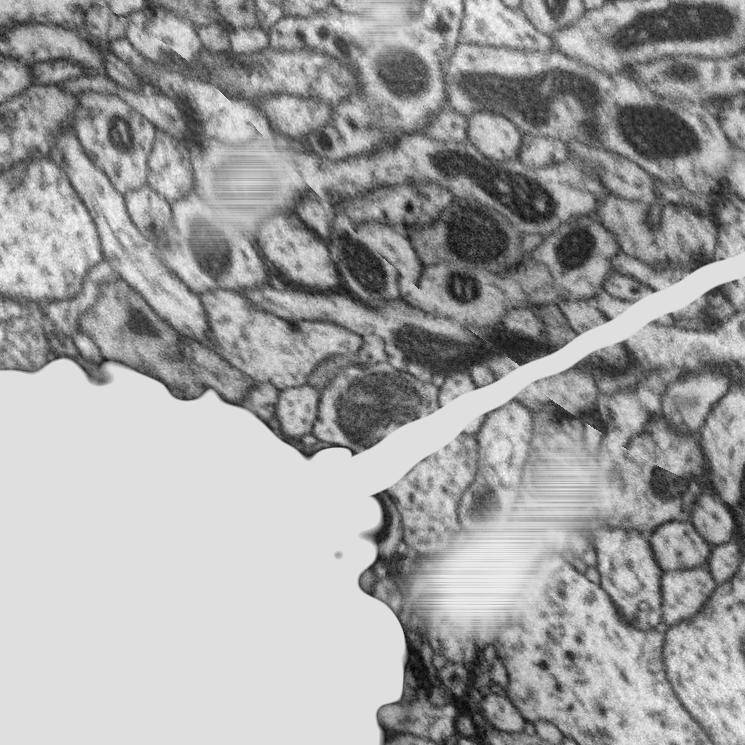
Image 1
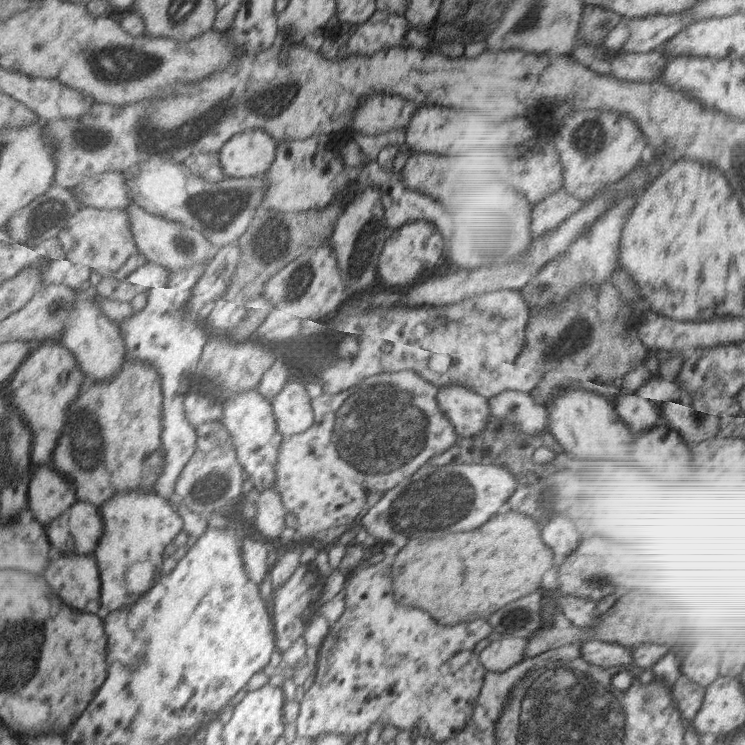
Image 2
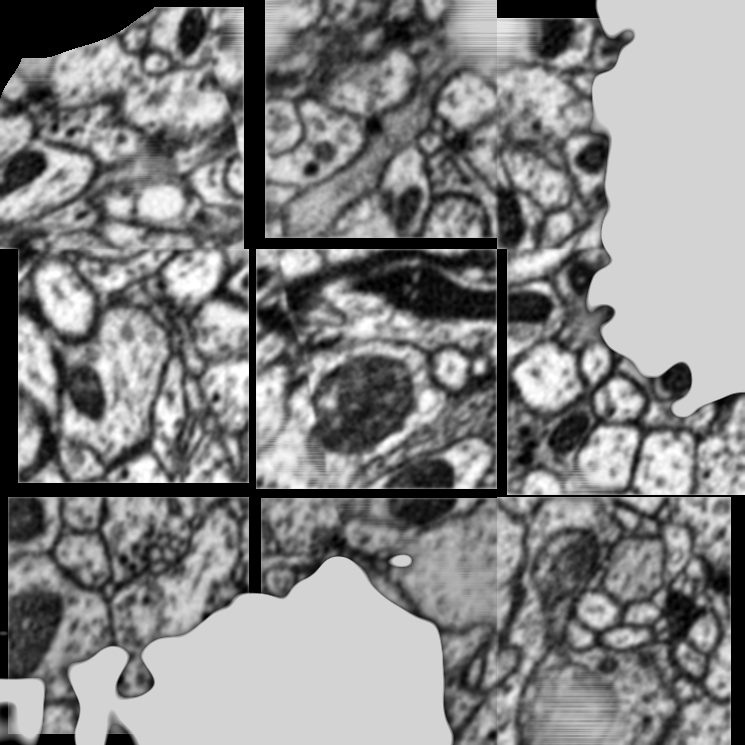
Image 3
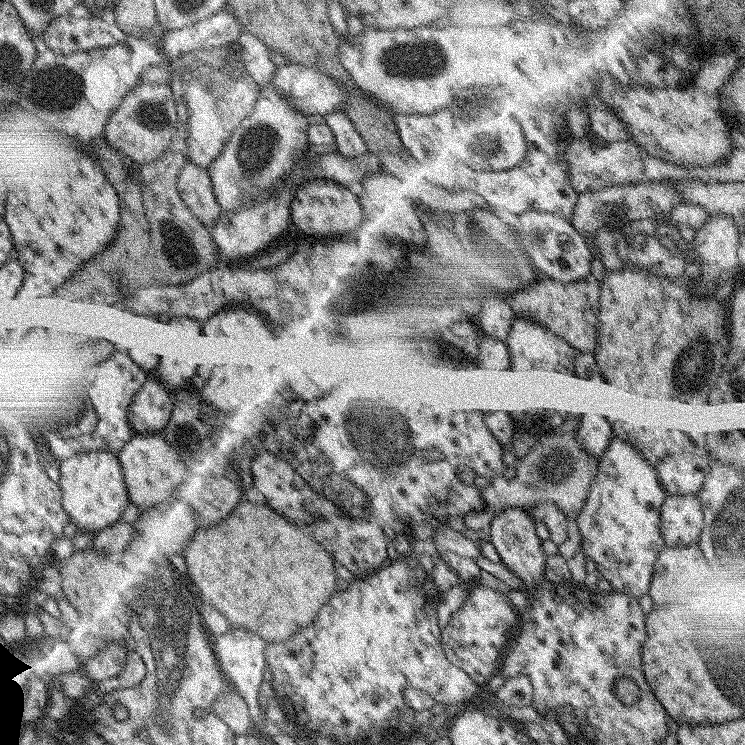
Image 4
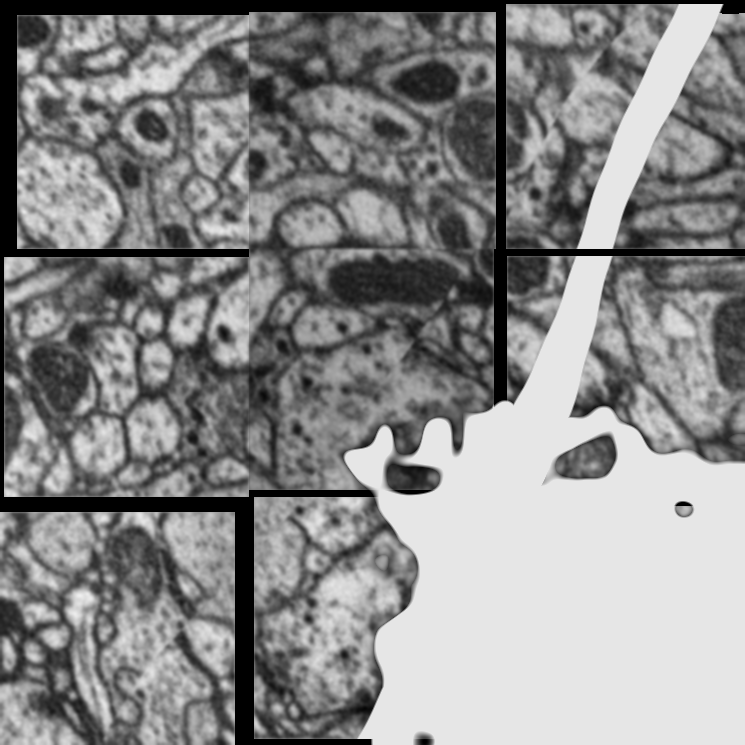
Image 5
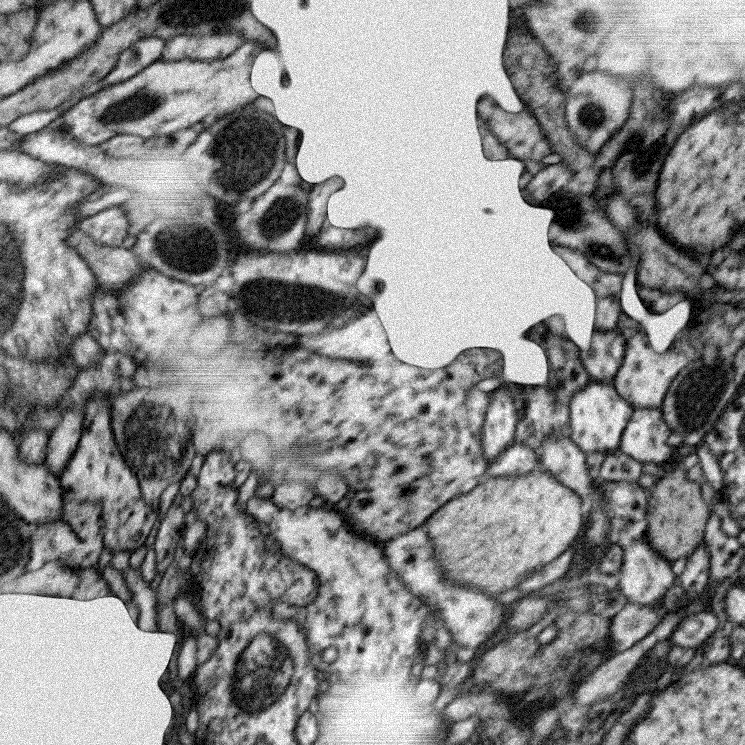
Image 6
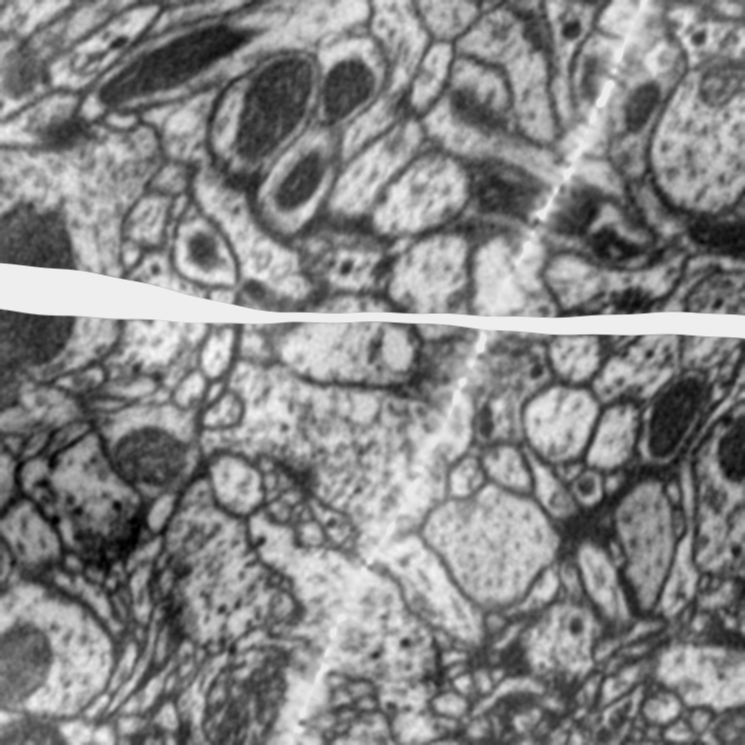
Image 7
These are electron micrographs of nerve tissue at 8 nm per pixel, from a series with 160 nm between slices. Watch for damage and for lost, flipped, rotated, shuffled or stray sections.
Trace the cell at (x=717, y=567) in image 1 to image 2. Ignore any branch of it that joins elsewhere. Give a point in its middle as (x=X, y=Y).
(x=23, y=546)

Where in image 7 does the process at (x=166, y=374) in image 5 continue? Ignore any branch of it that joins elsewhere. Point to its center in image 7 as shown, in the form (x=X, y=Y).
(x=577, y=355)

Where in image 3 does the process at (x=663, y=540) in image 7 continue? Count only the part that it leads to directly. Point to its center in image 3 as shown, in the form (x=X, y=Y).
(x=633, y=575)

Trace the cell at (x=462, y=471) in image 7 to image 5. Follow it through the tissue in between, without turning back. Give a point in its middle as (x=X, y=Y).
(x=223, y=471)

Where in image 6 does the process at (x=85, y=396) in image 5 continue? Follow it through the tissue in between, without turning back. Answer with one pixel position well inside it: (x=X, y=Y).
(x=695, y=400)

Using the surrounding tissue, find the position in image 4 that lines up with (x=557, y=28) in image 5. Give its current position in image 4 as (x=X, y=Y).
(x=552, y=18)

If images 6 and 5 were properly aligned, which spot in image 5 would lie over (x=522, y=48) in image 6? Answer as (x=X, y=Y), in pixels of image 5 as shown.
(x=218, y=50)

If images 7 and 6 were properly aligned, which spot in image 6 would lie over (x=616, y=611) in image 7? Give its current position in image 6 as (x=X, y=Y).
(x=646, y=557)

